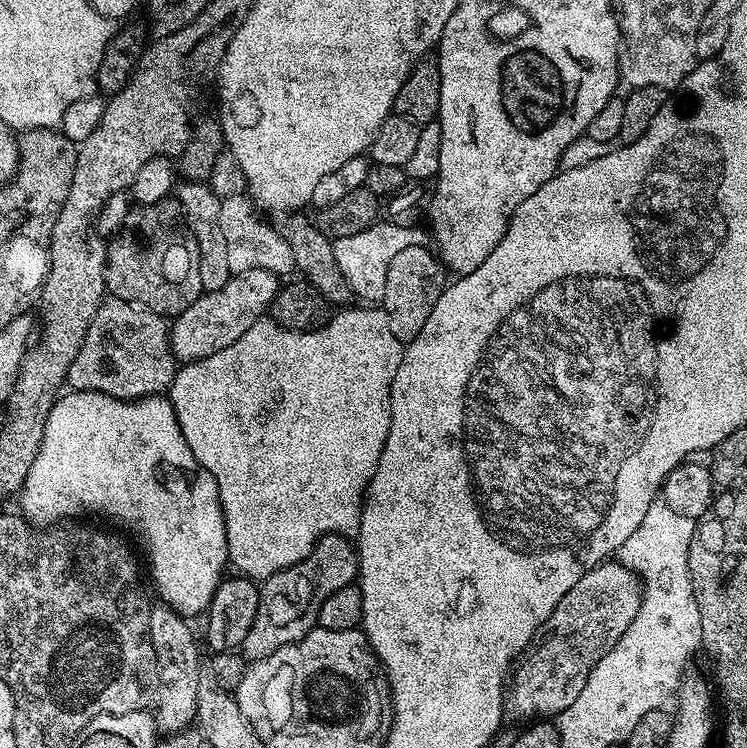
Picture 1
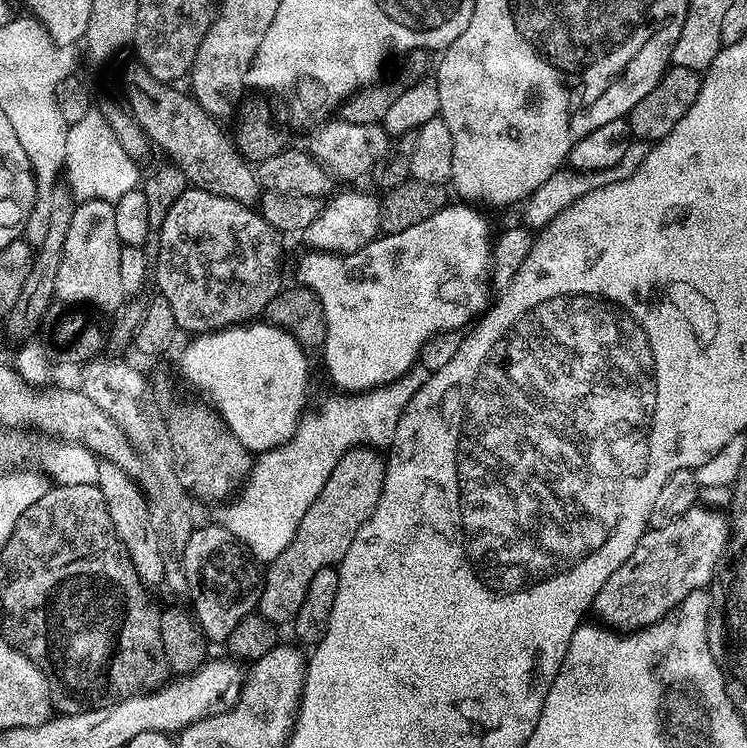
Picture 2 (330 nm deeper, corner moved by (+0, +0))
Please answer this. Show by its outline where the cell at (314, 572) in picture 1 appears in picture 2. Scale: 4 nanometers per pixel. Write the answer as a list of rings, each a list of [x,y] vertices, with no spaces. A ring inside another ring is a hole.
[[[369,446],[352,448],[346,454],[342,454],[338,466],[334,466],[330,478],[326,478],[318,498],[314,498],[314,502],[310,502],[310,510],[302,514],[302,522],[298,522],[298,530],[290,546],[286,546],[286,550],[282,550],[282,554],[278,554],[278,558],[274,558],[267,565],[268,572],[266,568],[260,586],[259,615],[265,616],[277,626],[283,626],[287,620],[288,623],[295,621],[298,606],[302,606],[302,598],[306,598],[306,589],[310,587],[310,578],[314,578],[318,570],[339,565],[346,550],[350,550],[350,542],[354,542],[354,534],[358,534],[360,525],[368,521],[370,514],[374,514],[384,485],[385,463],[385,457],[377,449]]]

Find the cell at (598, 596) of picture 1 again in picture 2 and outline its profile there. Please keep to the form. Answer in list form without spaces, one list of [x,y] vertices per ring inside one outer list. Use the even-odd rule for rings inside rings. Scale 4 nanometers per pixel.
[[[697,506],[686,510],[682,518],[674,518],[661,528],[649,528],[643,538],[634,546],[634,554],[610,574],[606,586],[598,590],[592,608],[605,625],[616,630],[635,630],[645,628],[658,622],[670,610],[677,608],[690,594],[699,588],[707,589],[713,583],[714,577],[725,559],[730,547],[730,520],[723,511],[712,506]]]

